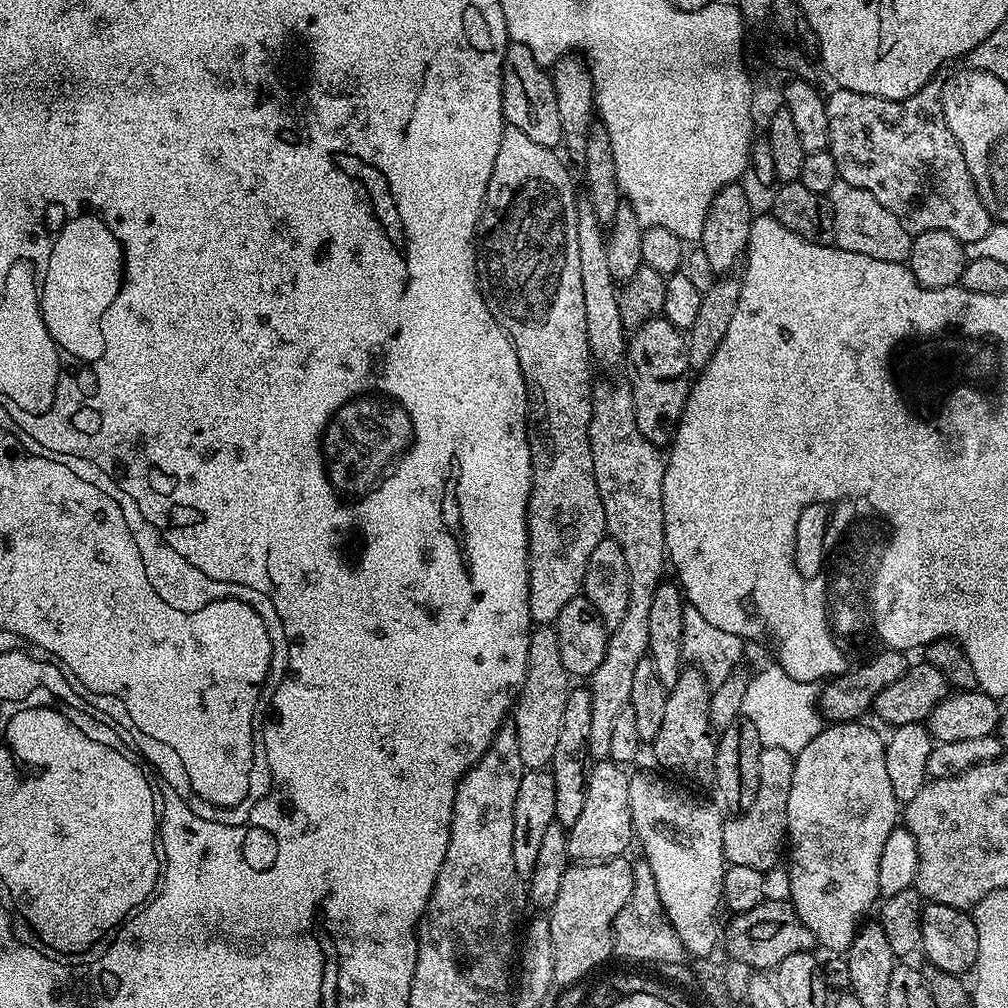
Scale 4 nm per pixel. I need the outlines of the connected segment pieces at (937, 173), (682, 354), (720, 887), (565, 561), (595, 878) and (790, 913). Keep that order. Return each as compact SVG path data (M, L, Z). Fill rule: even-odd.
M929 82L905 100L887 100L841 87L832 91L836 92L827 93L824 101L826 118L830 121L827 151L832 153L839 179L850 182L850 186L870 190L886 210L899 218L908 232L946 230L965 245L978 242L978 238L986 238L994 221L974 186L966 158L954 134L950 134L950 126L946 126L939 83Z
M663 315L655 316L631 333L626 344L626 360L632 363L628 368L626 383L632 388L638 428L651 444L671 445L672 435L676 432L682 410L688 401L690 387L685 333L675 328Z
M644 772L641 776L633 775L630 779L630 810L632 811L632 830L642 851L643 859L648 861L650 870L654 870L654 882L658 886L658 898L668 904L668 913L674 918L676 932L682 934L682 939L691 944L694 950L706 950L715 953L713 917L716 911L721 911L724 894L724 870L726 861L722 834L726 823L725 817L720 817L721 809L707 804L704 800L695 800L688 792L675 788L663 780L665 777L651 776Z
M511 126L505 127L502 142L498 146L498 158L494 158L494 170L490 174L486 198L480 205L480 220L474 225L476 275L480 281L480 292L484 296L490 314L498 322L501 330L508 335L518 354L522 378L528 391L528 441L532 459L532 497L528 503L528 597L530 598L530 614L533 621L540 626L555 625L558 614L562 614L562 606L566 606L570 598L581 595L586 562L590 562L590 553L593 552L594 546L598 546L598 542L606 539L608 531L606 514L602 510L602 498L598 494L598 486L594 478L594 458L588 441L592 417L594 361L588 350L586 298L582 298L582 269L578 267L578 226L576 225L578 195L576 196L575 190L572 189L572 176L568 173L569 165L563 159L560 161L556 155L553 149L538 146L538 142L531 140L527 134L522 134L522 130Z
M617 858L572 862L566 874L562 874L562 890L558 890L558 898L547 917L554 950L552 978L557 985L581 983L588 968L607 952L612 916L618 915L622 906L626 906L626 898L630 898L630 890L634 886L632 864L626 861Z
M765 900L754 910L735 913L727 921L728 951L732 958L749 970L775 970L790 954L812 952L817 947L814 934L798 918L796 908L788 900Z

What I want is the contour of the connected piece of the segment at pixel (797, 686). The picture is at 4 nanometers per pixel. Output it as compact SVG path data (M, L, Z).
M775 662L769 664L769 668L751 673L746 698L742 698L742 716L754 722L754 730L758 730L763 747L795 754L820 733L822 717L818 707L818 688L815 683L807 684L790 678L790 674L786 674L786 670Z

